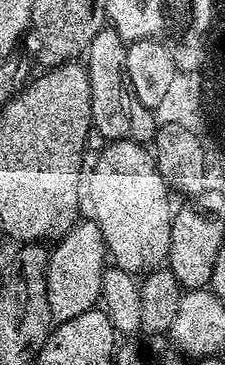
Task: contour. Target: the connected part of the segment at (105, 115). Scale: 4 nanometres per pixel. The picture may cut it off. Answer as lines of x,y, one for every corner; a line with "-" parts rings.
106,27
91,39
83,57
83,64
91,83
91,119
93,129
106,142
135,141
149,143
154,140
158,122
154,110
144,106
136,98
127,75
127,42
112,27

